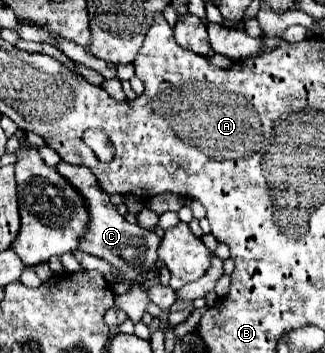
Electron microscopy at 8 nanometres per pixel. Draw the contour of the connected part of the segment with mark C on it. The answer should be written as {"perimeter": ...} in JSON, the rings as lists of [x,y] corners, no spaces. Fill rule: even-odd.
{"perimeter":[[[60,161],[56,165],[56,171],[78,191],[82,193],[82,197],[86,199],[86,207],[90,211],[90,227],[86,227],[86,235],[82,235],[82,243],[78,243],[78,249],[88,253],[88,255],[94,255],[94,257],[100,257],[108,263],[112,263],[120,275],[132,283],[140,283],[148,277],[148,253],[150,249],[158,249],[160,245],[160,237],[154,233],[154,231],[148,231],[140,225],[132,225],[128,223],[118,211],[116,207],[108,201],[108,195],[98,187],[98,181],[94,179],[92,171],[84,165],[70,165],[70,163],[64,163]]]}

